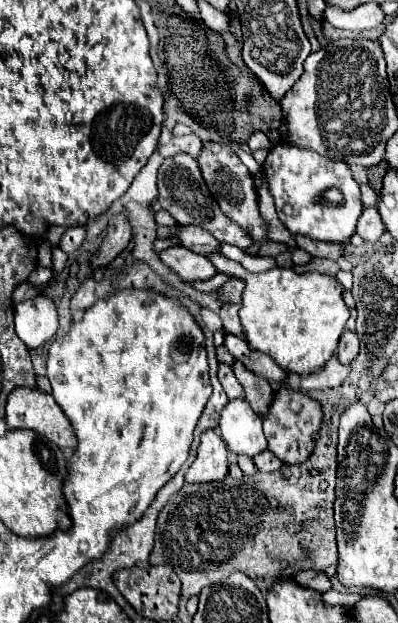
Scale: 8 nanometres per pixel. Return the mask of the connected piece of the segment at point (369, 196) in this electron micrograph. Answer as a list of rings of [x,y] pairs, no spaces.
[[[359,185],[361,190],[361,201],[364,207],[374,206],[379,196],[369,185]]]

